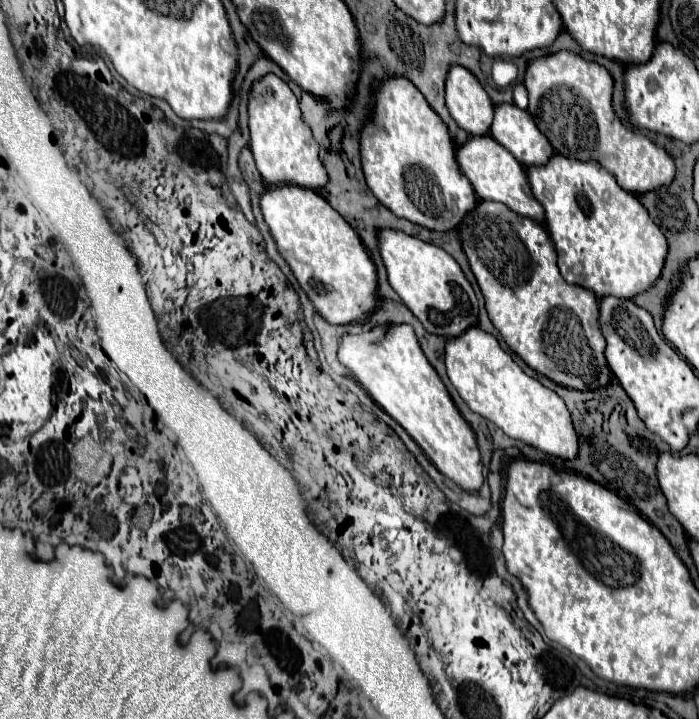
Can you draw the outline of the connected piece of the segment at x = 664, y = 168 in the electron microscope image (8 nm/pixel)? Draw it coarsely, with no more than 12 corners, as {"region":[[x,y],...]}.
{"region":[[560,50],[526,70],[528,112],[556,154],[620,188],[672,182],[672,158],[612,110],[600,64]]}

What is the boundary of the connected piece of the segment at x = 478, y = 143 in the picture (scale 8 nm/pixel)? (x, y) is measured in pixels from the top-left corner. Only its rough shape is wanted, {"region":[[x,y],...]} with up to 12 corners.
{"region":[[492,136],[458,148],[482,200],[544,222],[524,166]]}

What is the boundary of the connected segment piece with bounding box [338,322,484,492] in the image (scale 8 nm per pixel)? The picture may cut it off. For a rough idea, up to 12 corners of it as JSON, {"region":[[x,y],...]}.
{"region":[[408,324],[342,334],[338,360],[432,464],[482,486],[472,428]]}

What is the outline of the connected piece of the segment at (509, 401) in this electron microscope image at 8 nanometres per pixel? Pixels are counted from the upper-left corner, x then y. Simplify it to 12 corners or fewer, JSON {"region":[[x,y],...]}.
{"region":[[478,326],[446,342],[464,402],[510,438],[572,460],[562,398]]}

